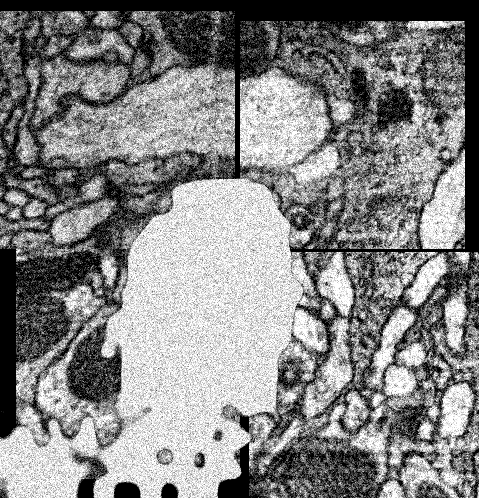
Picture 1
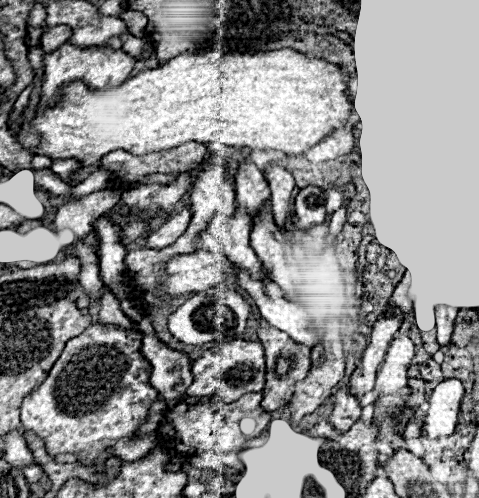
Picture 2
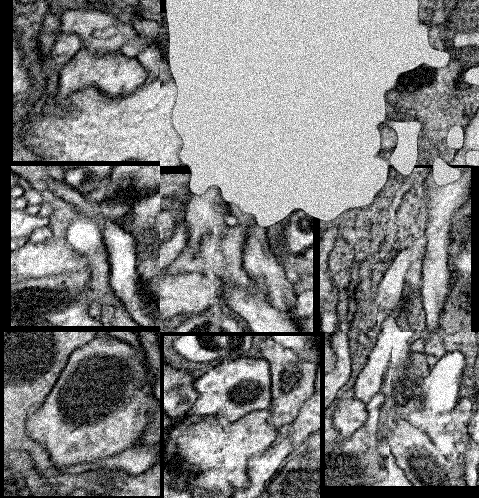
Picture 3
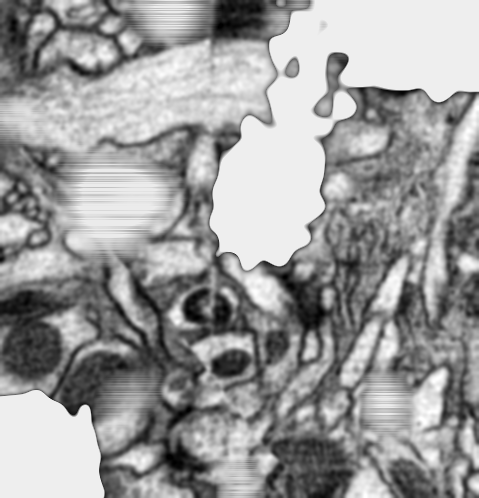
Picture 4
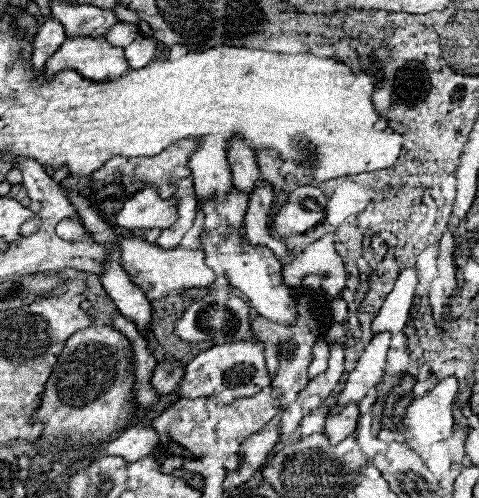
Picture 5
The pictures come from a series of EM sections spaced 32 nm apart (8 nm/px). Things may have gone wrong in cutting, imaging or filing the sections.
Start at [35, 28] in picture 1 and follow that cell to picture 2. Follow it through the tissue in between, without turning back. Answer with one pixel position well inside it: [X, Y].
[37, 17]

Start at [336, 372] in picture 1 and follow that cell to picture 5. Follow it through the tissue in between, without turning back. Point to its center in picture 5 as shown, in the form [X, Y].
[311, 399]

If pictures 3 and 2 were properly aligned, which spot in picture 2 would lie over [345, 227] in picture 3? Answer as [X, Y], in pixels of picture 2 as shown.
[352, 211]

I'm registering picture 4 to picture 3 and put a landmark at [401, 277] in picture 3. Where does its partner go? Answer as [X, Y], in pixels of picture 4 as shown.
[402, 279]

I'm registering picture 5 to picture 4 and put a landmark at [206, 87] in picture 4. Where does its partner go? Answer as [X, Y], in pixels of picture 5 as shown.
[215, 98]

